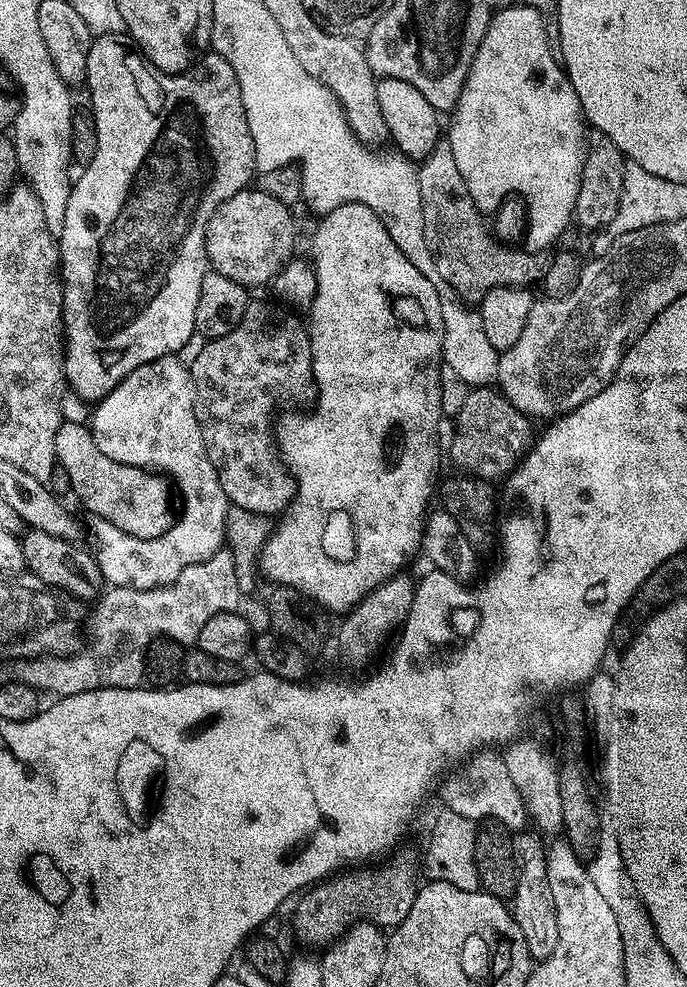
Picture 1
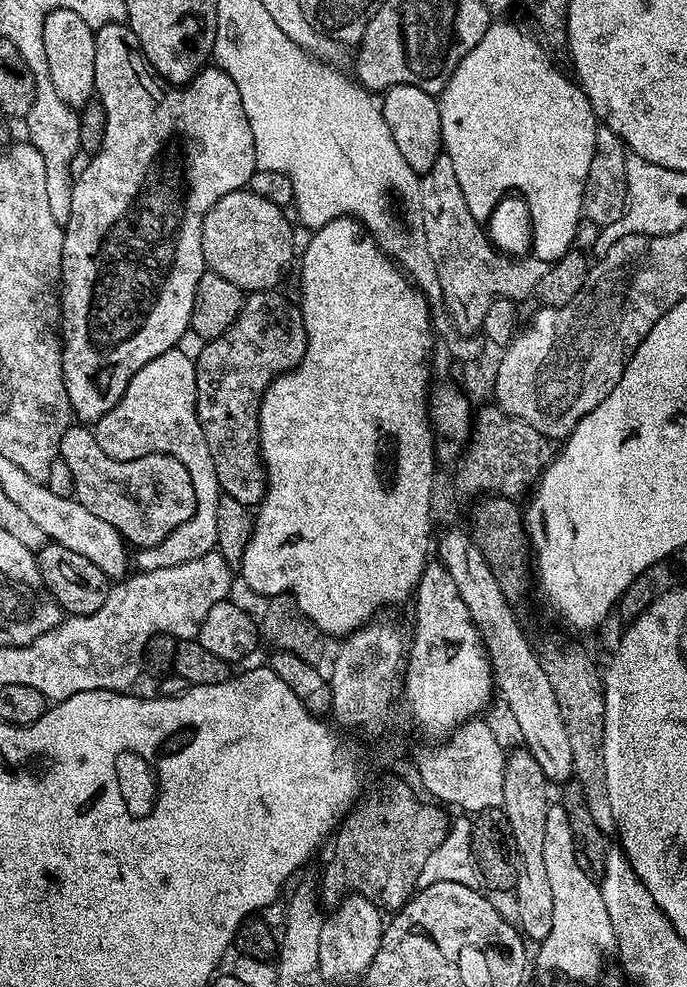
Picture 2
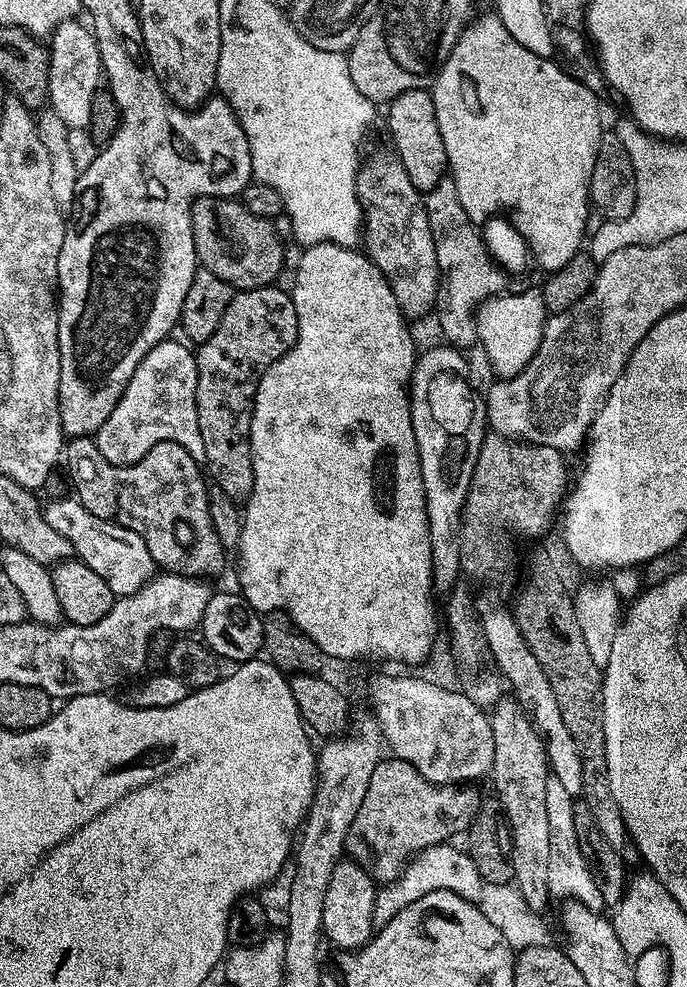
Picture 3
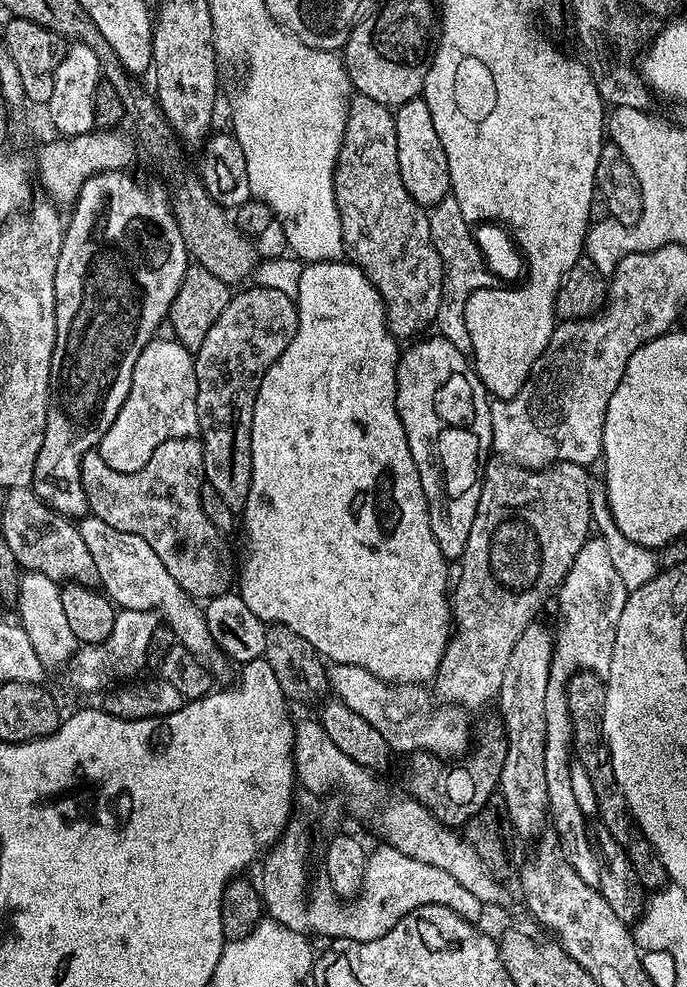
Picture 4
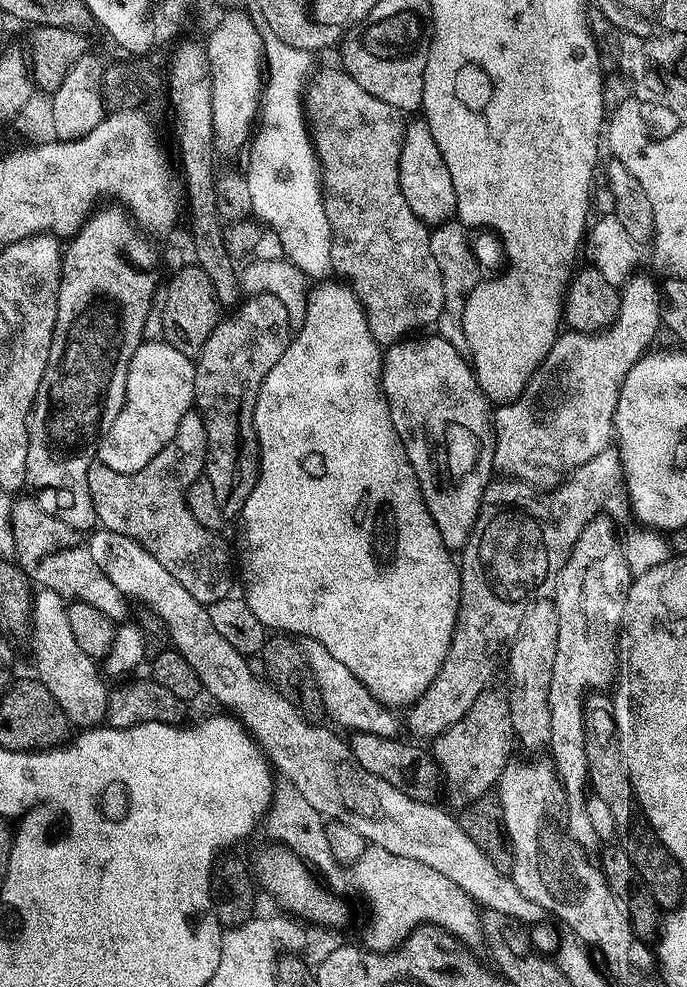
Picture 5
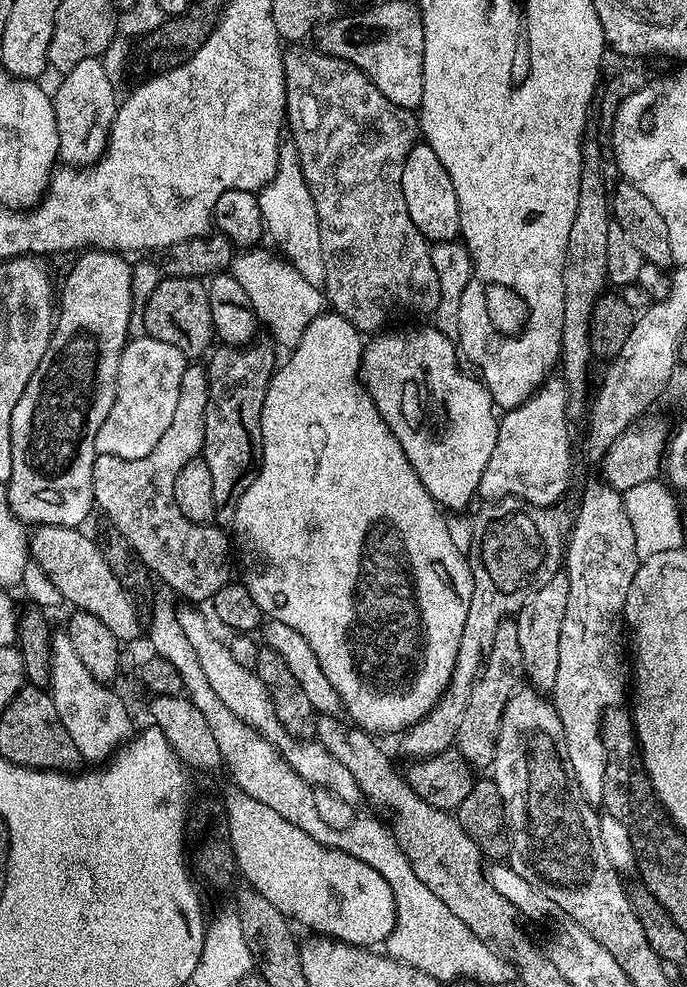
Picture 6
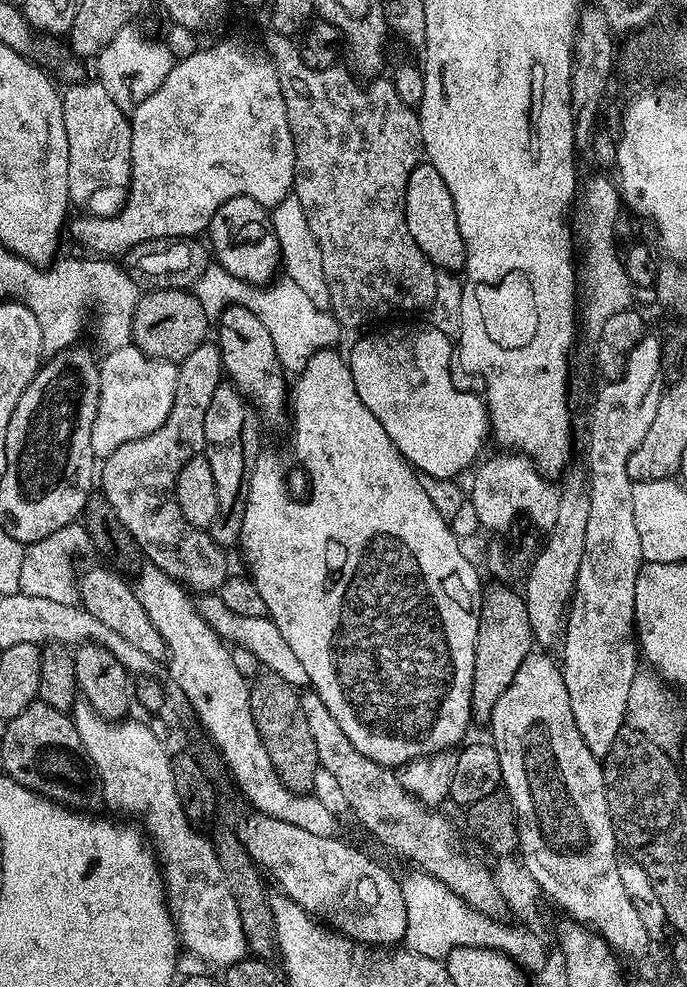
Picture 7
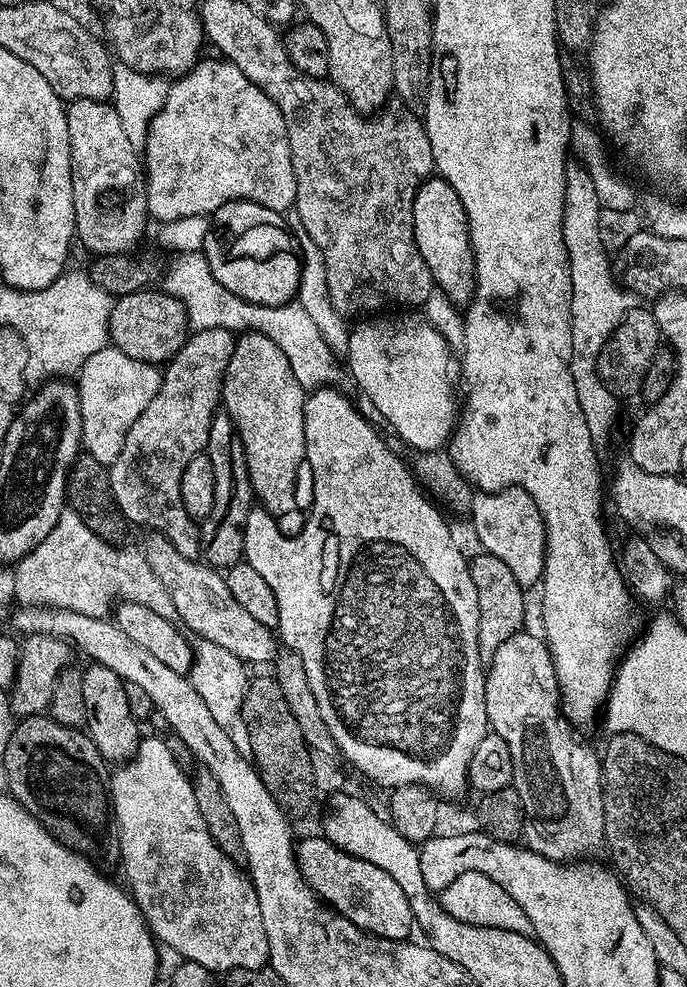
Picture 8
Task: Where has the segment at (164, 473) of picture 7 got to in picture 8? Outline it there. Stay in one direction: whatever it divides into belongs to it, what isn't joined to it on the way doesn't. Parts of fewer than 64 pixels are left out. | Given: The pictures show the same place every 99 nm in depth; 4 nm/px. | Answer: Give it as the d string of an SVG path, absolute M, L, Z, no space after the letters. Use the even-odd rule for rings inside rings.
M226 328L192 332L188 341L167 361L158 394L152 399L150 406L146 406L146 410L138 414L138 422L130 426L118 458L108 468L116 505L122 510L129 525L141 524L144 528L153 528L153 533L164 536L174 546L174 550L191 560L201 555L202 532L197 521L186 514L186 506L182 506L182 470L186 470L186 462L190 462L190 458L201 455L208 447L210 422L222 404L224 375L230 362L233 343L233 333Z

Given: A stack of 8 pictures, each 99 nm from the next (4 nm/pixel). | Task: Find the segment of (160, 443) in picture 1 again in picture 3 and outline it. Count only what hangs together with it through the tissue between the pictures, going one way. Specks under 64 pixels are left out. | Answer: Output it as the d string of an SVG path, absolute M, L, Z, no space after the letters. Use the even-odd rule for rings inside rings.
M166 339L154 346L138 362L122 398L110 410L110 418L94 433L94 439L102 458L111 464L125 465L138 462L158 442L173 440L186 449L196 461L203 461L202 430L198 430L198 406L196 387L198 366L193 350L178 346Z

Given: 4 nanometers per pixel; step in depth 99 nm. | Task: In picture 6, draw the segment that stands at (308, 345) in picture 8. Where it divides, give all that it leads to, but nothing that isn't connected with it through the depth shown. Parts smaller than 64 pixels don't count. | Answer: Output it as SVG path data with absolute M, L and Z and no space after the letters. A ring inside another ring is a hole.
M256 246L251 250L241 251L244 252L241 256L240 253L233 255L230 271L250 297L257 321L263 327L264 324L268 327L273 336L271 339L281 349L284 347L285 350L291 350L306 334L306 326L310 326L310 322L314 322L314 318L325 311L326 296L316 284L306 282L306 278L302 278L302 274L294 270L289 260L285 260L275 251L263 252L262 249L263 247Z

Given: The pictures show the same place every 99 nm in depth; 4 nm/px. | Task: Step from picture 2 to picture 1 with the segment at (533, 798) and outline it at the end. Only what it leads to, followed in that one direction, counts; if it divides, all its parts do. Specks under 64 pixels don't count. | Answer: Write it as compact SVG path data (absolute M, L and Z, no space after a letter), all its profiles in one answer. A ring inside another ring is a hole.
M516 834L512 837L512 849L516 851L516 892L512 895L510 907L512 910L512 917L518 922L518 930L522 930L522 938L526 938L526 950L531 954L533 961L539 962L550 958L550 954L554 954L554 946L558 946L558 914L554 906L554 894L550 894L550 882L546 878L546 848L545 845L540 845L538 841L532 836L520 836L524 834Z

